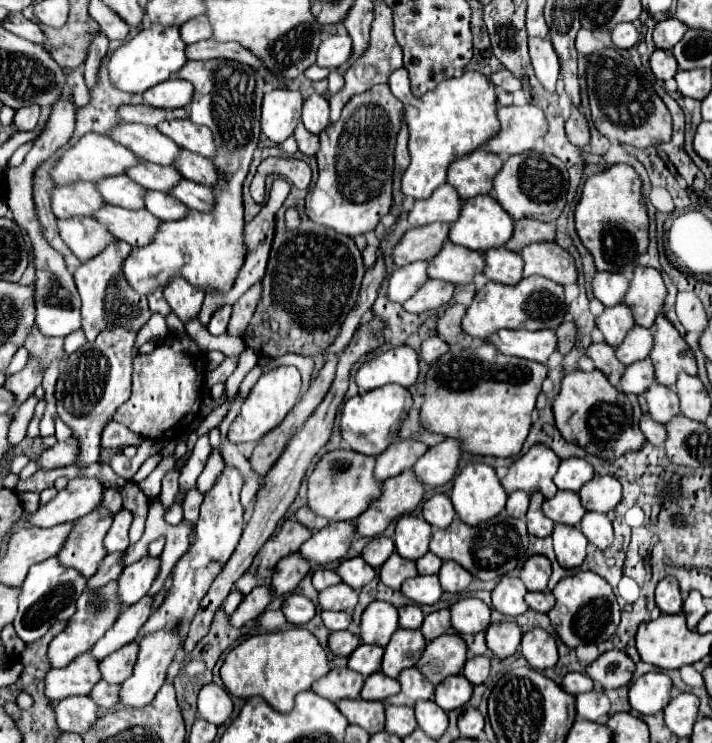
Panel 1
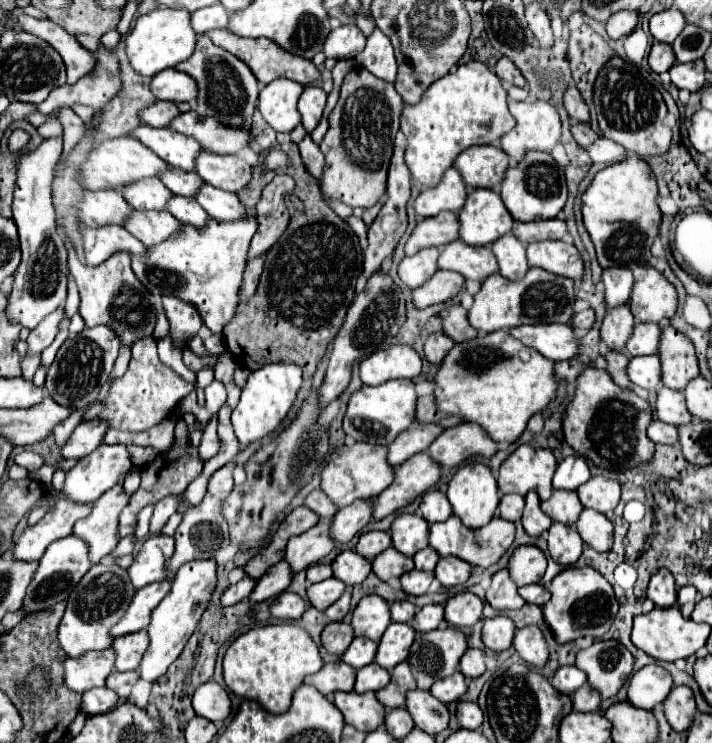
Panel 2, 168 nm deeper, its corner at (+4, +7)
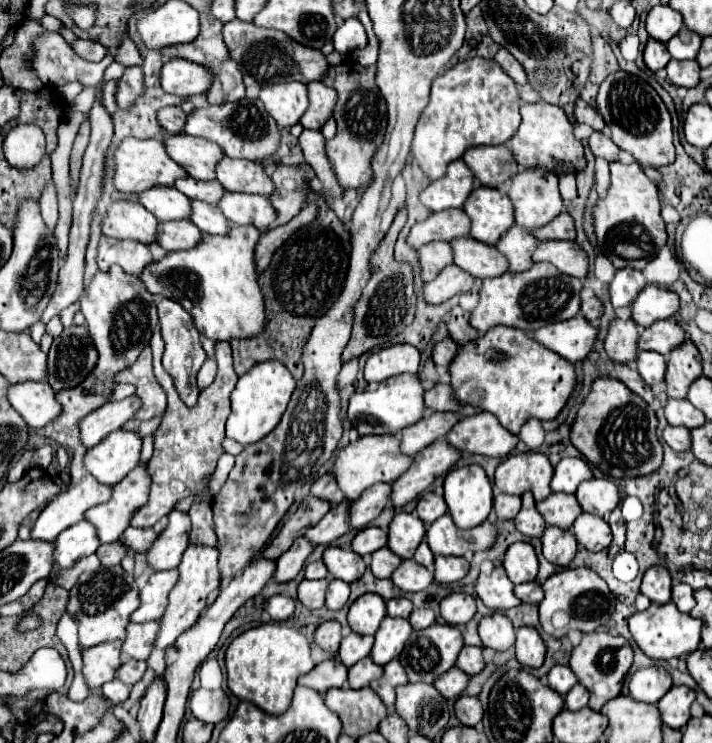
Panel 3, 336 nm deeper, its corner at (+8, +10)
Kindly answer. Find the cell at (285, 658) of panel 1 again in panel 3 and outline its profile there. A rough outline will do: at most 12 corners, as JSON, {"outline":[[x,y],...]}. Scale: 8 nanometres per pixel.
{"outline":[[284,624],[246,630],[226,650],[228,688],[284,714],[310,642]]}

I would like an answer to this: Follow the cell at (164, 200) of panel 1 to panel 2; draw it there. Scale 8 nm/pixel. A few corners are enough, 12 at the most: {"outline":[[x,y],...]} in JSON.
{"outline":[[170,197],[166,211],[204,227],[208,213],[192,197]]}

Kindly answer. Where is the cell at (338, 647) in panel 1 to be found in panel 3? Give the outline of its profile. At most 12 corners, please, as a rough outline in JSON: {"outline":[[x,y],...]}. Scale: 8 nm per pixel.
{"outline":[[336,620],[320,624],[314,642],[336,656],[342,634]]}

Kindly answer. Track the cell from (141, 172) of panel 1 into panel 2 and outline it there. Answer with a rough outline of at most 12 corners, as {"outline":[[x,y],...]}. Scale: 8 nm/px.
{"outline":[[168,167],[158,179],[174,195],[192,197],[202,185],[194,171]]}

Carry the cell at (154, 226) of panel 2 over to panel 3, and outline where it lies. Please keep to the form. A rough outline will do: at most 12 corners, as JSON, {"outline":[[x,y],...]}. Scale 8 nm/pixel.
{"outline":[[190,220],[158,224],[158,244],[190,250],[204,232]]}

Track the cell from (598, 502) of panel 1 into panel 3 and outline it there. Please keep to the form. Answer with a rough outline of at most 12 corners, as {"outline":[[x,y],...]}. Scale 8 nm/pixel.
{"outline":[[606,478],[582,482],[576,498],[584,512],[606,518],[620,504]]}

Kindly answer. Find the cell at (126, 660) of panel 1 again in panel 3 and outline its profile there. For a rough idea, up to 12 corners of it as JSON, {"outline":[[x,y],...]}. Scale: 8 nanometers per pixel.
{"outline":[[160,622],[130,624],[124,658],[148,660]]}

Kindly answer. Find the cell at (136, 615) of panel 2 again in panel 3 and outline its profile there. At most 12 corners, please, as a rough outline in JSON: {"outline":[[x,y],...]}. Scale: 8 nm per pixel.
{"outline":[[178,570],[152,572],[140,590],[140,608],[132,622],[158,620]]}

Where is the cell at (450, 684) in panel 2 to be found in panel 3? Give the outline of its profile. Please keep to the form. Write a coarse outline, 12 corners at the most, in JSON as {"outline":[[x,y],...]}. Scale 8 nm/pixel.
{"outline":[[452,668],[434,686],[450,700],[462,696],[468,674]]}

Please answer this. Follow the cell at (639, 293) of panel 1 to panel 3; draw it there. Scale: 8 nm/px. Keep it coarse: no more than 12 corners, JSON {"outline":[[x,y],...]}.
{"outline":[[648,284],[632,304],[632,320],[648,328],[672,318],[678,296]]}

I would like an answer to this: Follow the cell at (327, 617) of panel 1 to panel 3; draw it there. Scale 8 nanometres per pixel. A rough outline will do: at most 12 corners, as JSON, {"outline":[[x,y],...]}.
{"outline":[[332,580],[326,590],[326,606],[340,610],[350,596],[344,580]]}

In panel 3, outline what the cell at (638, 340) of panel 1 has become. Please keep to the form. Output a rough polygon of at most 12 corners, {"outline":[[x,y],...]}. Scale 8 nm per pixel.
{"outline":[[658,320],[640,334],[640,350],[668,356],[688,336],[674,320]]}

